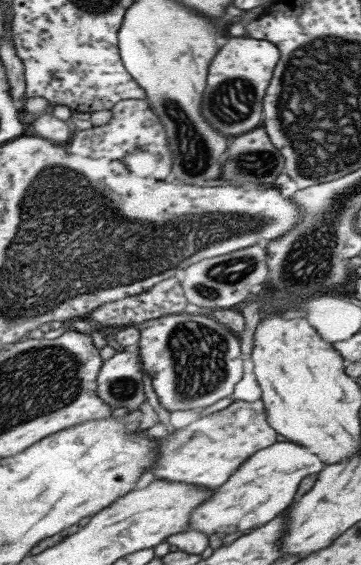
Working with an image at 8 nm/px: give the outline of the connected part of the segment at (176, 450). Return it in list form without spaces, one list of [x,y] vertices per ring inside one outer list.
[[[232,400],[223,409],[198,417],[194,423],[175,429],[170,437],[158,439],[160,457],[150,469],[154,479],[194,483],[214,490],[222,485],[255,451],[276,443],[276,432],[266,421],[261,400]]]

